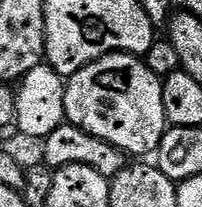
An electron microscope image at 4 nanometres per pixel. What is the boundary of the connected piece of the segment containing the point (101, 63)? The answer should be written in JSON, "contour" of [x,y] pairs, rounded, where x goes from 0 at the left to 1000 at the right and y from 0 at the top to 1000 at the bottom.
{"contour":[[[550,251],[540,271],[446,300],[406,338],[332,372],[317,415],[317,551],[332,594],[421,618],[446,647],[545,686],[569,715],[599,715],[653,763],[713,763],[767,739],[802,686],[812,643],[842,604],[822,531],[802,512],[802,386],[757,357],[728,304],[688,271],[639,271],[624,251]]]}

